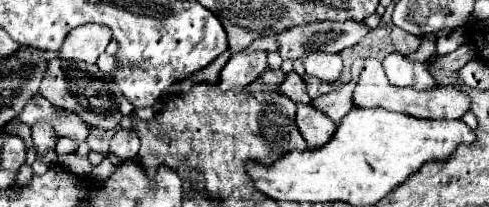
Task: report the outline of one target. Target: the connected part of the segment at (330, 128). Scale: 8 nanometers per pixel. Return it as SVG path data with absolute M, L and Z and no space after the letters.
M302 102L296 110L296 124L300 128L300 134L308 142L308 148L324 144L324 140L328 140L328 136L332 136L332 132L336 130L336 124L324 112L316 110L312 104Z

